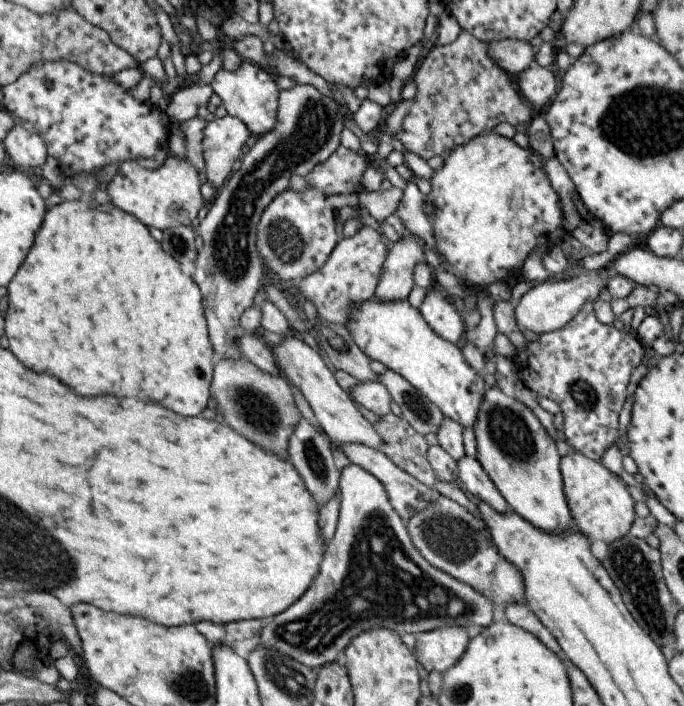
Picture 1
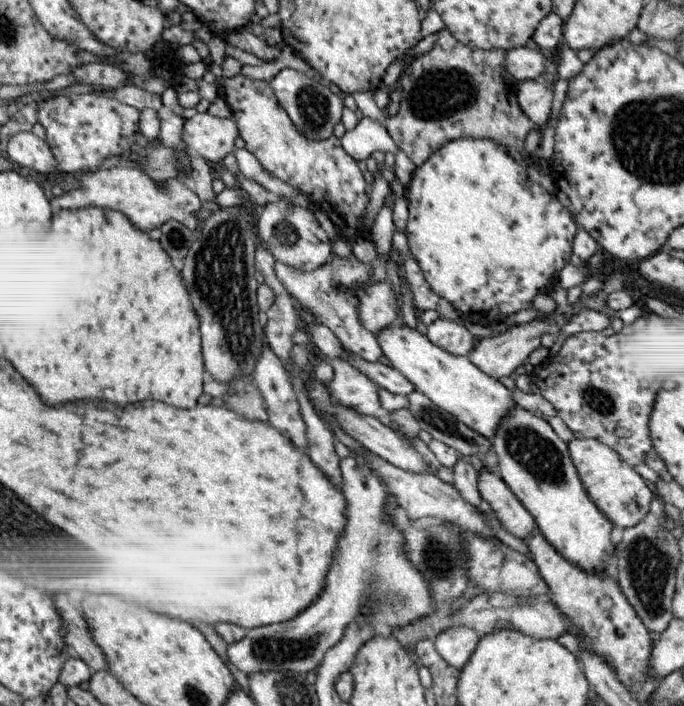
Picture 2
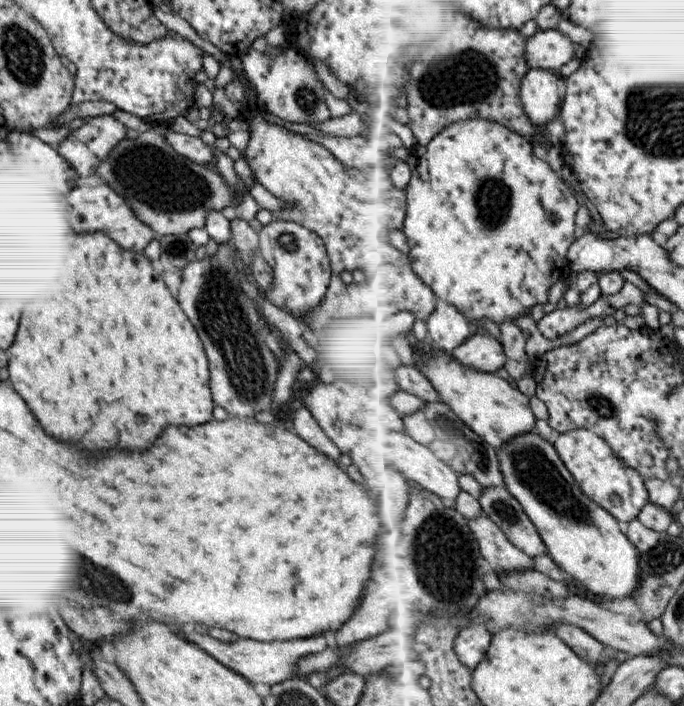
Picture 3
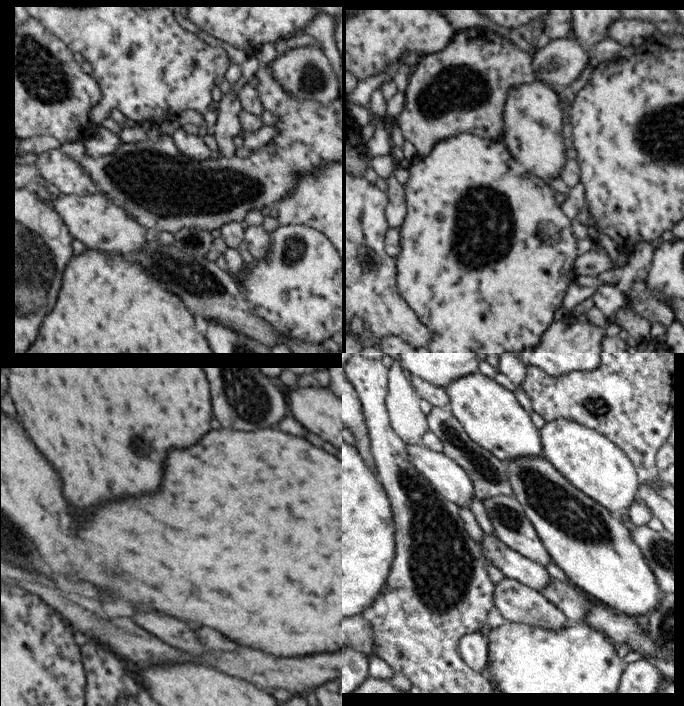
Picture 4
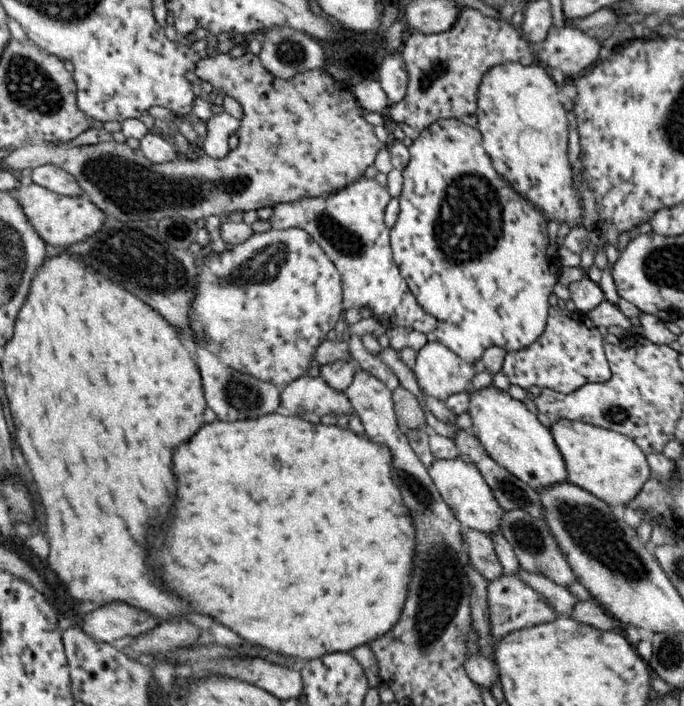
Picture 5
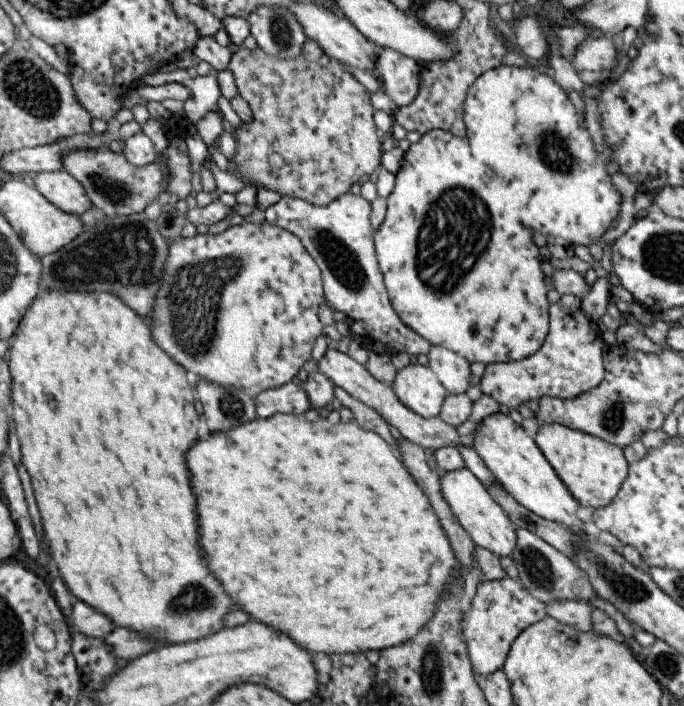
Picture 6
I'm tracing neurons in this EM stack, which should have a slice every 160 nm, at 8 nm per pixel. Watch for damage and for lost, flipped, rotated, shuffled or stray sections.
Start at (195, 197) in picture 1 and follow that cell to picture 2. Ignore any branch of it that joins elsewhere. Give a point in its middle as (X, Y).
(125, 190)

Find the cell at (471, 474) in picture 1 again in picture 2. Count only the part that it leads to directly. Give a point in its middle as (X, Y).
(505, 508)

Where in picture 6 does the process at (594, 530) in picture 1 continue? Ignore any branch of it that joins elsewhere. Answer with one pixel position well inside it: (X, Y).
(593, 471)

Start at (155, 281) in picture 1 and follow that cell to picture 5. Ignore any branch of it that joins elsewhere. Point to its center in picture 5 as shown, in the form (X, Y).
(99, 390)

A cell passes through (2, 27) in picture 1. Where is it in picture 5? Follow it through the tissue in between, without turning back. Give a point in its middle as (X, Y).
(30, 97)

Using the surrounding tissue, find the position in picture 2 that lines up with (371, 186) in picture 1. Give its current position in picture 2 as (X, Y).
(366, 190)

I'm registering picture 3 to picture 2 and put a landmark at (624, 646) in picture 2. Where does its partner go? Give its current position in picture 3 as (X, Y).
(621, 644)

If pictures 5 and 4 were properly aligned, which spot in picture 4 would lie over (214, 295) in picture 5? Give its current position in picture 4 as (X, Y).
(225, 293)

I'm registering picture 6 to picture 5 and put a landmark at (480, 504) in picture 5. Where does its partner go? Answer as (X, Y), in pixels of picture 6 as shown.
(481, 512)

